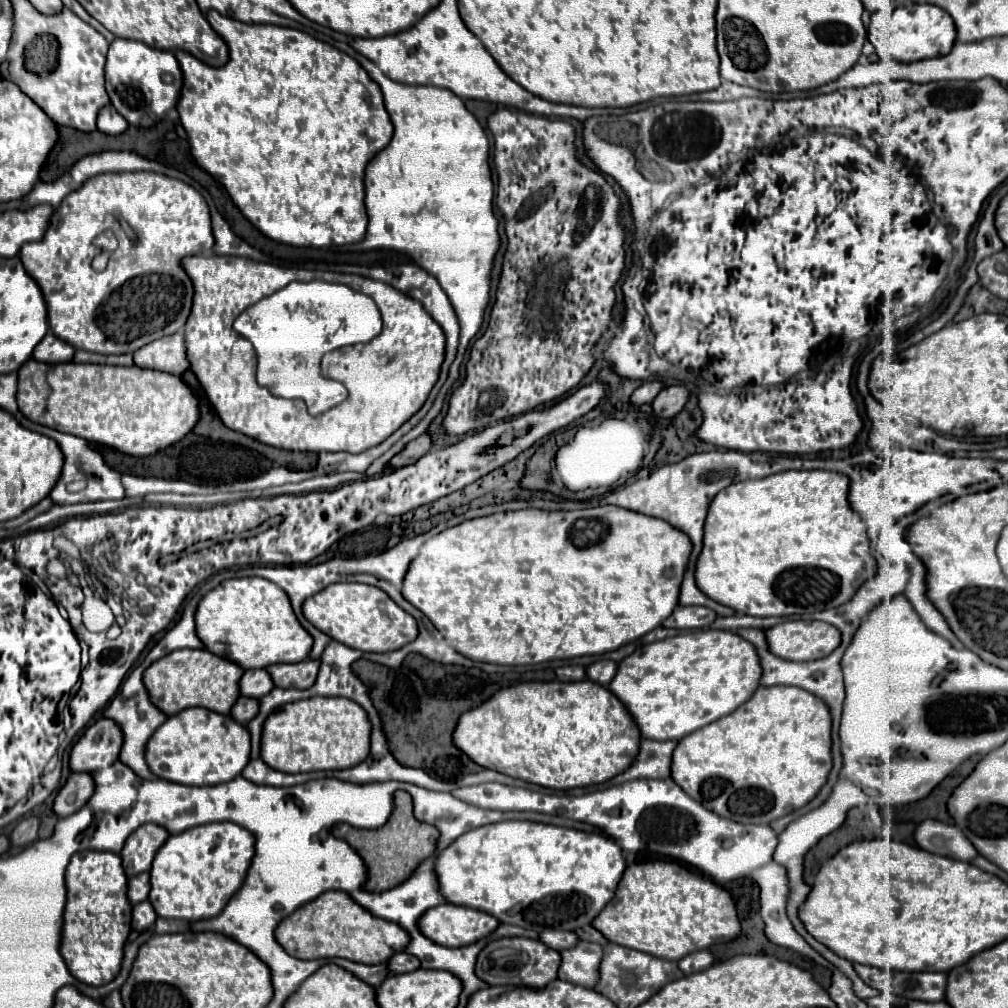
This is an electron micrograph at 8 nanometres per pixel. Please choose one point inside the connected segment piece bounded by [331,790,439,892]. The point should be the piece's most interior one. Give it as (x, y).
(390, 853)

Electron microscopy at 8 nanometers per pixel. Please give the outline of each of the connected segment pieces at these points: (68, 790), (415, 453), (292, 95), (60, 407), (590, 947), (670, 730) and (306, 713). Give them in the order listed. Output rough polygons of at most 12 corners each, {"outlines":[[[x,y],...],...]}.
{"outlines":[[[71,774],[55,796],[55,814],[71,816],[91,798],[91,774]],[[427,434],[411,440],[389,466],[403,468],[427,454]],[[207,12],[195,162],[263,236],[361,242],[393,134],[353,58]],[[27,360],[37,424],[151,456],[199,420],[173,374]],[[579,940],[561,950],[557,978],[585,988],[597,984],[599,944]],[[693,630],[637,648],[609,690],[681,740],[757,690],[753,644]],[[307,698],[267,716],[261,760],[279,772],[355,766],[365,710]]]}

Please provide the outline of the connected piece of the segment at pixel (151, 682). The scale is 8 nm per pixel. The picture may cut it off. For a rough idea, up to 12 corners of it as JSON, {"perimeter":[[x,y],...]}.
{"perimeter":[[175,650],[143,672],[167,716],[229,714],[243,670],[207,650]]}

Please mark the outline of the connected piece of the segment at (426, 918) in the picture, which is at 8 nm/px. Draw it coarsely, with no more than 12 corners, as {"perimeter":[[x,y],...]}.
{"perimeter":[[439,904],[421,916],[425,938],[457,948],[499,926],[473,908]]}

